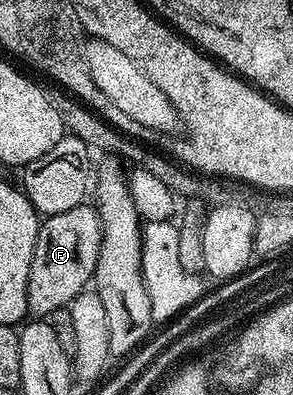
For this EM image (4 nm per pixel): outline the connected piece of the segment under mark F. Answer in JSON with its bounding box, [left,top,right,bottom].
[27,205,102,317]

